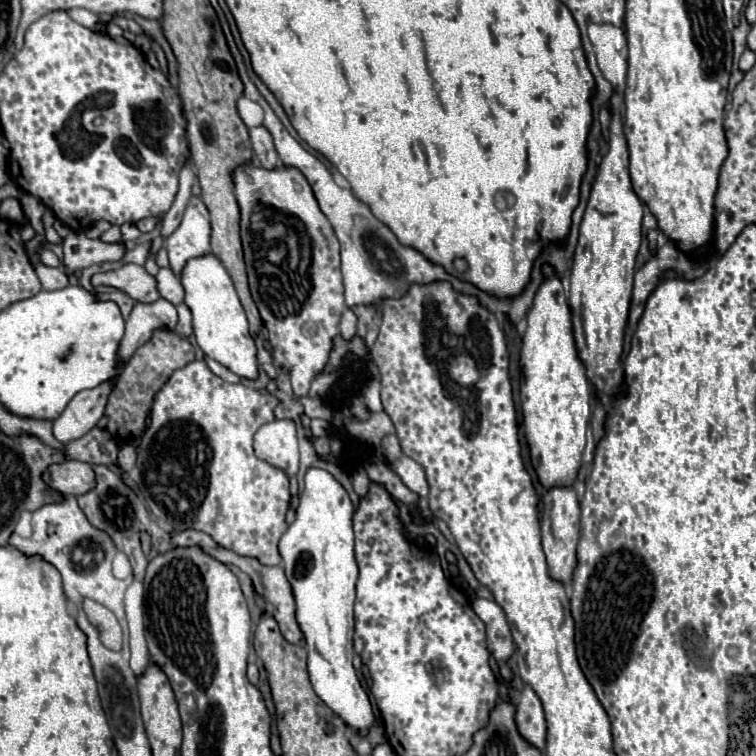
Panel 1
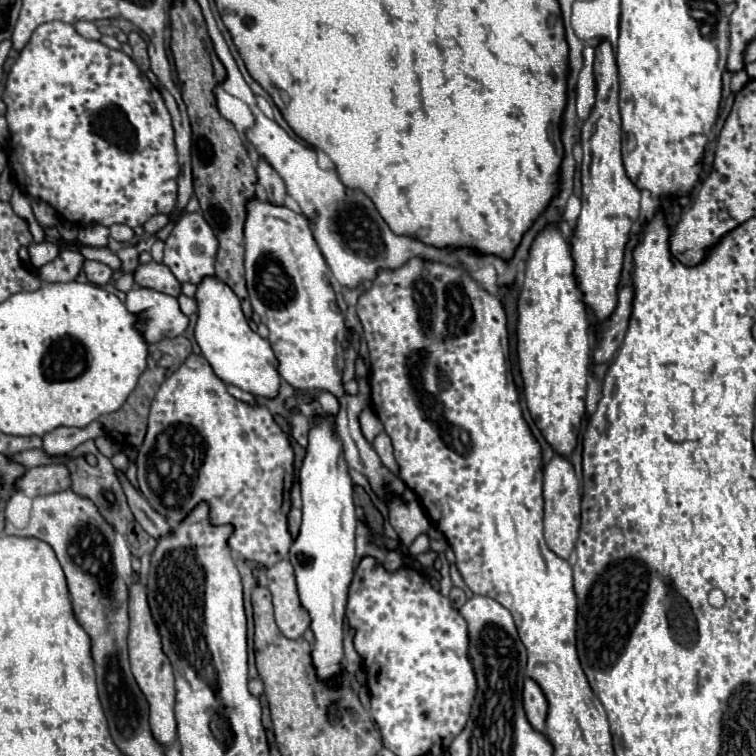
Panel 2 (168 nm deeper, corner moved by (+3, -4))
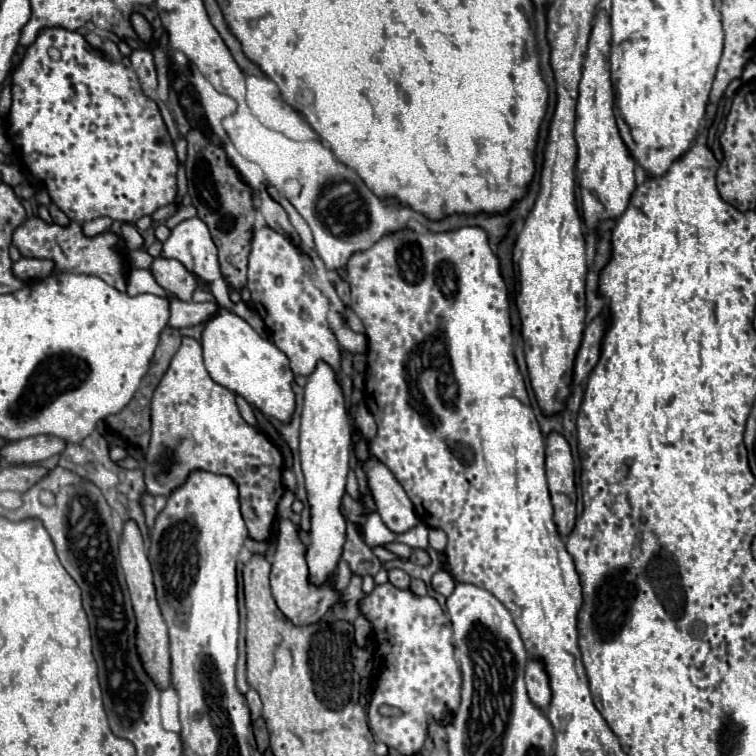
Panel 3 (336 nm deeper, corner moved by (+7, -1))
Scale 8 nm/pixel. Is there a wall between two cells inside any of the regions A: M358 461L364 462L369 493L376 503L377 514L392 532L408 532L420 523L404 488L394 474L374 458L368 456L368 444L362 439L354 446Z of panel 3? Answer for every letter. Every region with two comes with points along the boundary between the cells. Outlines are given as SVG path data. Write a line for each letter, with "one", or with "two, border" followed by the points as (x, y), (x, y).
A: one

